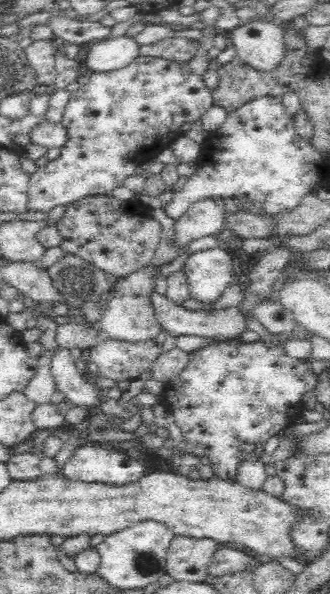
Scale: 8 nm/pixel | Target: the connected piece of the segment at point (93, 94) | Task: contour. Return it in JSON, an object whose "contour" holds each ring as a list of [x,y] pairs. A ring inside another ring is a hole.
{"contour":[[[138,55],[130,64],[118,68],[107,68],[102,72],[93,71],[90,73],[89,81],[86,84],[71,92],[69,104],[64,113],[61,124],[68,129],[70,134],[70,140],[66,143],[66,146],[61,148],[61,155],[55,161],[49,161],[44,167],[40,167],[40,170],[32,176],[32,180],[29,180],[29,208],[32,211],[50,211],[55,206],[60,204],[69,204],[74,201],[83,199],[84,197],[100,196],[113,190],[114,188],[121,186],[129,176],[134,175],[136,166],[143,160],[154,160],[157,153],[167,147],[170,142],[180,134],[185,127],[190,123],[200,119],[201,116],[213,106],[213,91],[209,89],[200,77],[196,77],[190,74],[188,67],[184,64],[181,65],[177,61],[172,59],[162,58],[161,55]]]}

